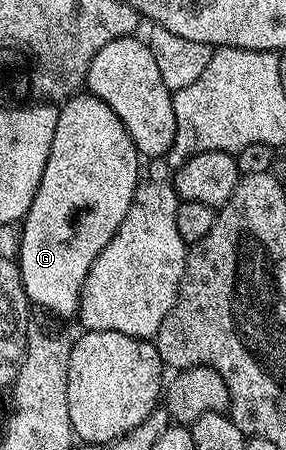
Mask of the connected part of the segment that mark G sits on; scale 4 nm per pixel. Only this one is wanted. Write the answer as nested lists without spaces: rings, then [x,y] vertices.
[[[79,92],[61,103],[40,188],[36,188],[36,196],[20,223],[22,239],[16,261],[26,297],[37,309],[39,306],[47,310],[42,312],[58,318],[73,319],[77,315],[88,268],[96,256],[100,256],[108,240],[112,240],[124,216],[128,216],[134,190],[140,185],[138,162],[140,155],[132,136],[128,136],[120,116],[116,116],[104,100],[89,92]]]

